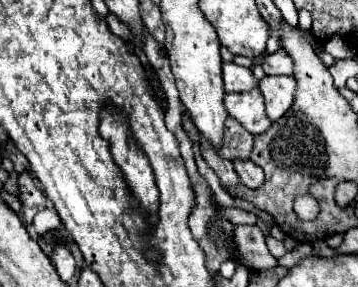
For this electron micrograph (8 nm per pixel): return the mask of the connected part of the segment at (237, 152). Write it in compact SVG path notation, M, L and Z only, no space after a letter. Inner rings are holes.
M225 119L225 131L223 131L223 145L221 155L229 161L233 159L249 159L249 153L253 149L253 135L249 135L235 119Z

